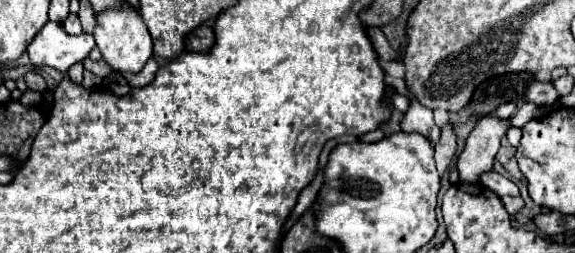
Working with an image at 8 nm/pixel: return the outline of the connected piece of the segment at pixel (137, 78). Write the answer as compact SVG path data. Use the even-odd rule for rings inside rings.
M148 59L140 73L122 73L122 77L128 81L130 87L144 87L154 79L156 69L158 69L158 63L154 59Z

